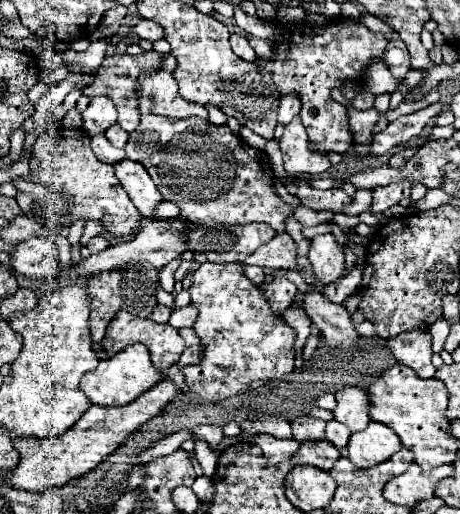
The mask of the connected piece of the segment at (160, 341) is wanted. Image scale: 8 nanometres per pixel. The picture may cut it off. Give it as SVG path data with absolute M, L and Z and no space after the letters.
M120 311L116 315L116 319L110 323L110 329L106 329L106 337L102 341L102 347L108 353L108 357L112 357L114 353L118 353L118 351L122 351L122 349L126 349L128 345L134 345L134 343L142 343L142 345L148 347L148 351L152 355L152 363L158 371L168 369L170 365L178 363L182 351L186 349L184 339L180 337L178 329L174 329L172 325L158 325L152 319L140 319L140 317L130 315L128 311Z

